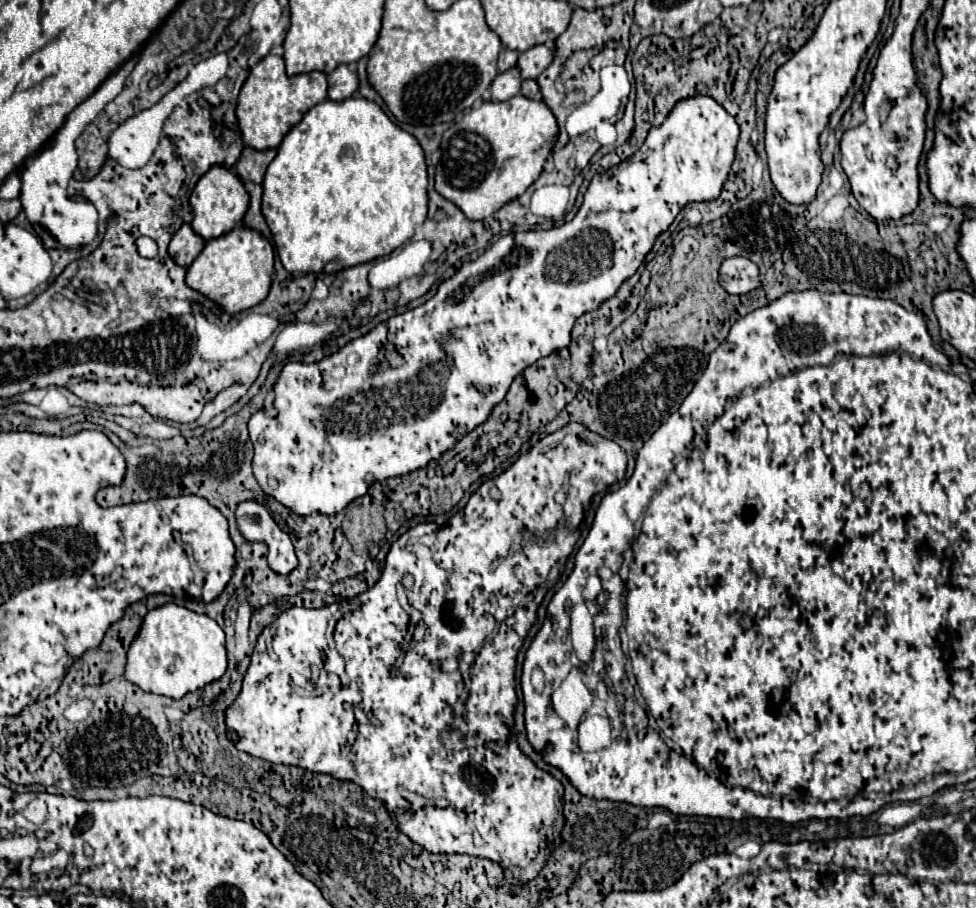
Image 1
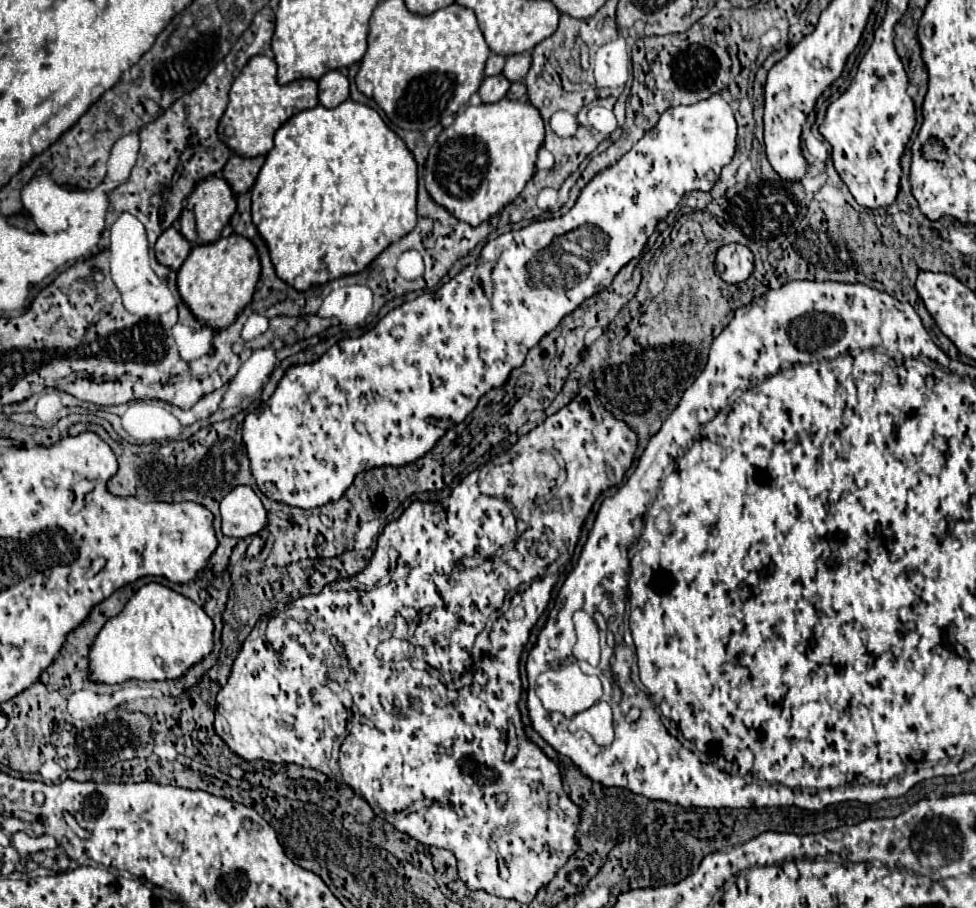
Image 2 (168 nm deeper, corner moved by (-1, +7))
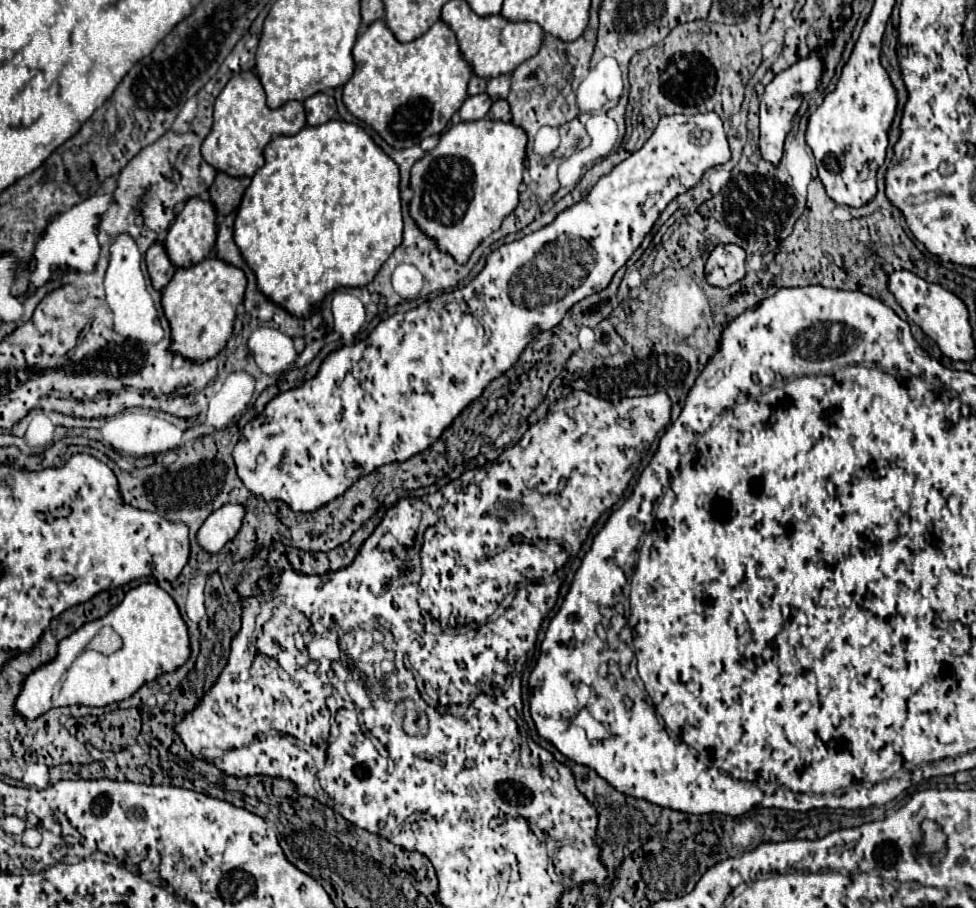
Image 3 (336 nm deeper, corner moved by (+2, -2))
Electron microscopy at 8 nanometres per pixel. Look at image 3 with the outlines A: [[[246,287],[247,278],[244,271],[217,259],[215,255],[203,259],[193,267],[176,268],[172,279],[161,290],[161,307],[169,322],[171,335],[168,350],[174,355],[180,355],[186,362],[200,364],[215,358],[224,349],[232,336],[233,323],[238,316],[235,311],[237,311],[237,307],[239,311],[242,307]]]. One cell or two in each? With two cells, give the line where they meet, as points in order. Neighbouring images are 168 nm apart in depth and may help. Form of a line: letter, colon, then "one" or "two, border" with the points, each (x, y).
A: one

